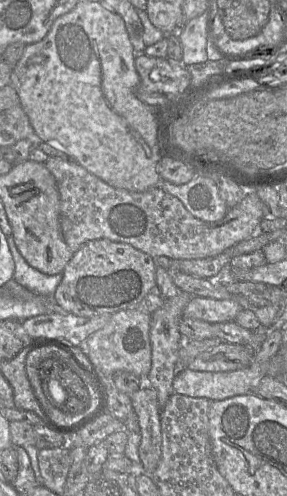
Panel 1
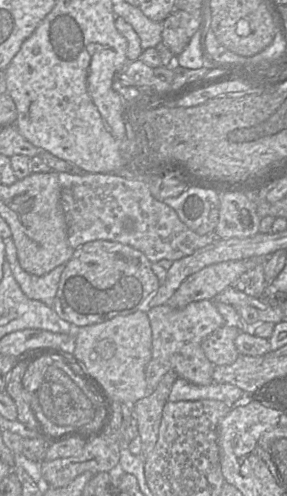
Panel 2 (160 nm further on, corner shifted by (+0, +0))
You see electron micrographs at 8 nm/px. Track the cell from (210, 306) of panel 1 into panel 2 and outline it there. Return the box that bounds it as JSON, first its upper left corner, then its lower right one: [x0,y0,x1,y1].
[145,300,225,395]

